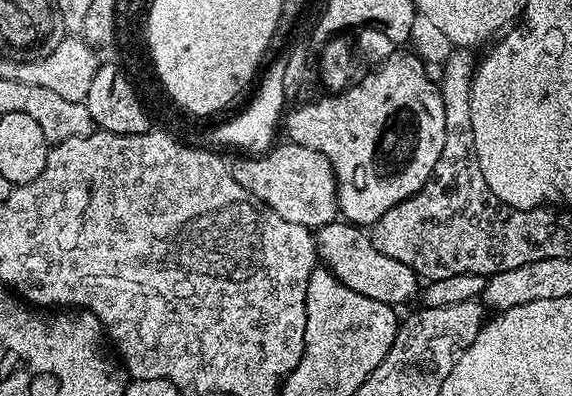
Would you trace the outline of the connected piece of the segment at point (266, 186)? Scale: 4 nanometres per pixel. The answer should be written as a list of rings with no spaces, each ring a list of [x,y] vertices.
[[[275,144],[261,155],[246,155],[243,161],[233,162],[234,178],[244,191],[276,211],[280,219],[317,231],[321,225],[332,223],[339,216],[338,182],[334,180],[328,159],[324,159],[320,151],[312,151],[312,147],[303,145],[285,144]]]

